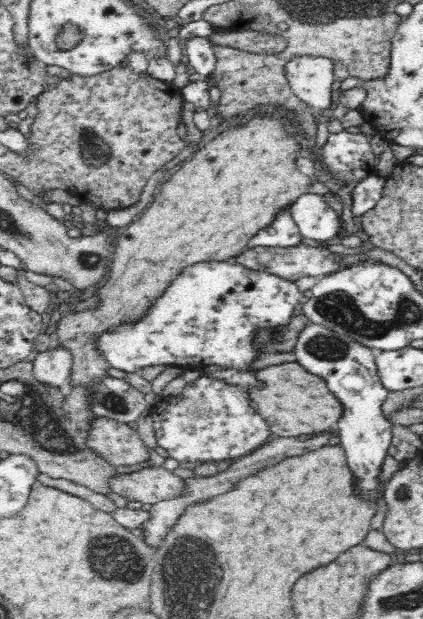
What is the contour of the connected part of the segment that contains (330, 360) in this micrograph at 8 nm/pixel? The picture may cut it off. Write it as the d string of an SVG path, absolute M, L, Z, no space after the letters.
M309 323L299 336L291 358L307 370L323 376L329 390L343 402L343 417L337 421L335 428L339 430L340 444L346 453L350 477L355 487L354 495L365 503L377 505L381 501L382 487L379 475L383 473L387 449L392 444L393 423L381 413L383 400L389 390L381 382L373 349L315 323Z

